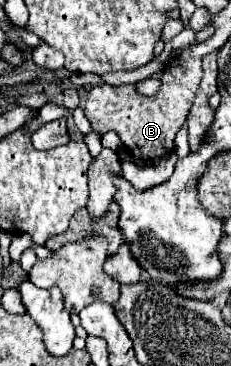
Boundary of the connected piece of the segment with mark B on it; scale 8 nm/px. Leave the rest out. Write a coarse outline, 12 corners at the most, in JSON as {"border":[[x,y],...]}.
{"border":[[190,45],[134,85],[92,85],[84,115],[136,161],[172,153],[202,79]]}

